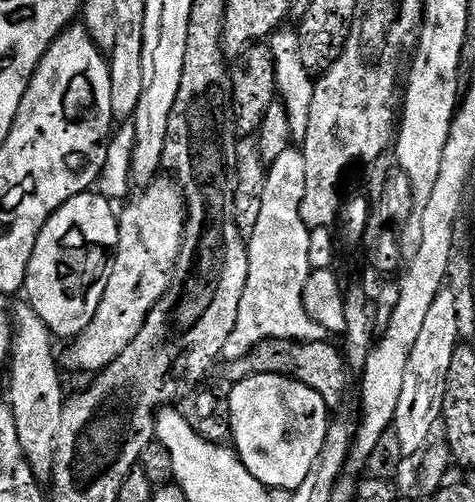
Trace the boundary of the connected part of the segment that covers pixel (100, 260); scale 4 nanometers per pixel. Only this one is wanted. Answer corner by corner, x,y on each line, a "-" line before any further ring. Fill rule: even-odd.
99,192
78,194
69,199
51,219
41,228
37,236
37,244
33,248
33,260
29,260
27,285
25,287
26,301
41,316
41,320
51,329
56,339
73,340
93,320
97,312
97,304
101,304
101,296
105,296
105,284
109,284
111,260
119,243
119,220
117,210
110,198

